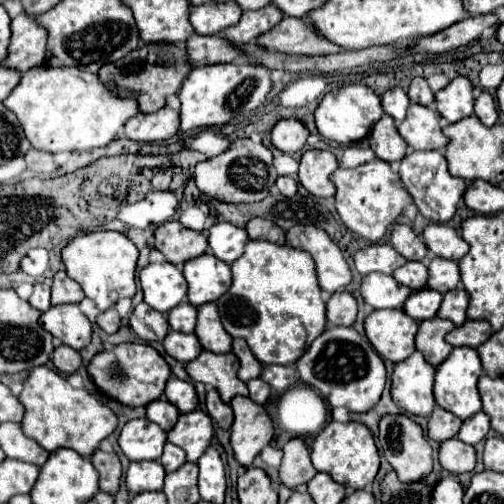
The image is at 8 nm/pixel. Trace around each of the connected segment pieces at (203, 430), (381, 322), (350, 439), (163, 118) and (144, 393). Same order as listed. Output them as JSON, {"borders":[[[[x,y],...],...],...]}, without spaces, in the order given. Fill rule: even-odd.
{"borders":[[[[201,409],[183,413],[177,425],[169,431],[169,441],[179,445],[187,453],[187,461],[195,463],[213,439],[213,421]]],[[[403,309],[373,311],[365,319],[367,339],[375,351],[391,363],[399,363],[415,351],[417,329],[419,323],[411,319]]],[[[331,421],[319,431],[319,435],[313,441],[311,463],[317,471],[325,471],[337,483],[345,485],[351,491],[357,491],[357,489],[365,489],[369,483],[373,483],[373,479],[379,471],[379,451],[375,447],[371,431],[365,423],[361,423],[361,421],[347,421],[347,423]]],[[[163,107],[155,113],[137,113],[123,125],[121,137],[131,141],[159,141],[169,139],[179,129],[179,113]]],[[[121,343],[111,351],[101,351],[91,359],[87,371],[95,381],[95,385],[107,397],[117,399],[123,405],[131,405],[131,407],[141,407],[159,399],[171,375],[167,361],[147,343]]]]}

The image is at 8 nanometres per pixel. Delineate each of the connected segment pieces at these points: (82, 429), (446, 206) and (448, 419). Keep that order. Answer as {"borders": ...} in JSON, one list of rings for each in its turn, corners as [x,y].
{"borders":[[[[35,367],[31,371],[19,401],[25,405],[25,417],[21,421],[25,435],[35,439],[49,453],[69,447],[83,457],[91,457],[99,443],[117,429],[117,417],[105,403],[101,403],[87,389],[71,387],[63,375],[49,367]]],[[[411,151],[411,153],[407,153],[405,159],[401,161],[399,175],[401,175],[401,181],[407,187],[407,191],[413,195],[419,211],[435,223],[445,223],[455,215],[457,203],[461,201],[461,197],[467,189],[467,183],[463,179],[453,177],[447,171],[447,159],[439,151]]],[[[437,407],[433,411],[433,415],[429,417],[429,437],[435,439],[437,443],[443,443],[445,439],[453,439],[457,437],[459,429],[461,429],[461,419],[457,415],[453,415],[451,411],[445,411],[441,407]]]]}

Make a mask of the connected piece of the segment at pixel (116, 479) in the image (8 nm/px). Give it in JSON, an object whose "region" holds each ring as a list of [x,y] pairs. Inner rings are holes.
{"region":[[[97,449],[91,457],[91,463],[99,471],[99,489],[115,495],[119,491],[119,483],[123,475],[117,453],[103,453],[101,449]]]}

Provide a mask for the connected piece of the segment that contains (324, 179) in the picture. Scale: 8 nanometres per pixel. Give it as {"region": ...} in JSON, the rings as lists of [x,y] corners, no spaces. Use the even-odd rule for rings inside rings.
{"region":[[[305,151],[299,163],[299,183],[317,197],[333,197],[335,185],[329,175],[339,167],[331,151]]]}

